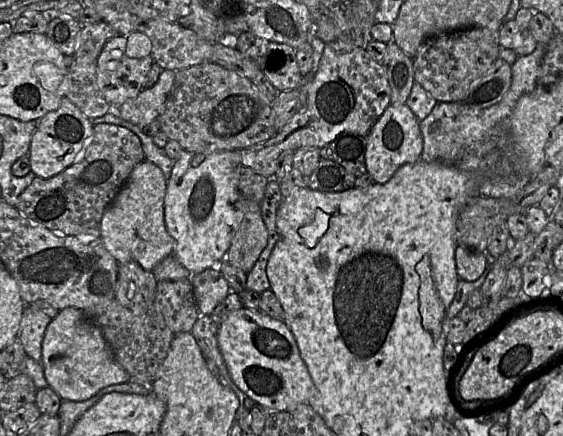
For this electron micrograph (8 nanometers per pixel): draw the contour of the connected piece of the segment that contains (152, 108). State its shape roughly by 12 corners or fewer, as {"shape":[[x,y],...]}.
{"shape":[[175,70],[108,112],[137,126],[163,112]]}

